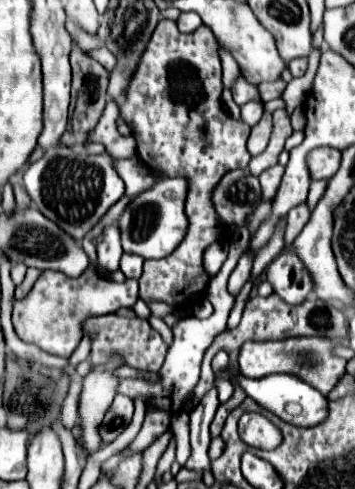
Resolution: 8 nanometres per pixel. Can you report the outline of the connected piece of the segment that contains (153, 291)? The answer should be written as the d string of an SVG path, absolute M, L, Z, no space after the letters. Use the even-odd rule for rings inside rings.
M162 19L132 77L120 115L134 123L138 157L146 167L166 177L184 177L188 181L188 233L168 257L144 261L144 273L138 279L140 299L190 309L206 297L204 291L210 283L210 275L206 275L202 265L204 251L210 243L226 239L228 233L214 211L212 191L224 173L242 169L250 161L246 149L250 127L230 117L222 107L222 67L218 41L212 31L202 25L194 33L184 35L178 31L176 21ZM192 121L206 121L204 131Z

